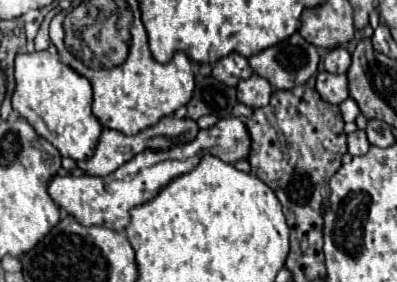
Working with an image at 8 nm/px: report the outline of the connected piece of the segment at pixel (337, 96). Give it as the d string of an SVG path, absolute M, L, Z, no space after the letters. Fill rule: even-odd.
M321 71L317 75L317 93L323 97L327 103L343 103L349 97L349 83L345 75L333 75L327 71Z

